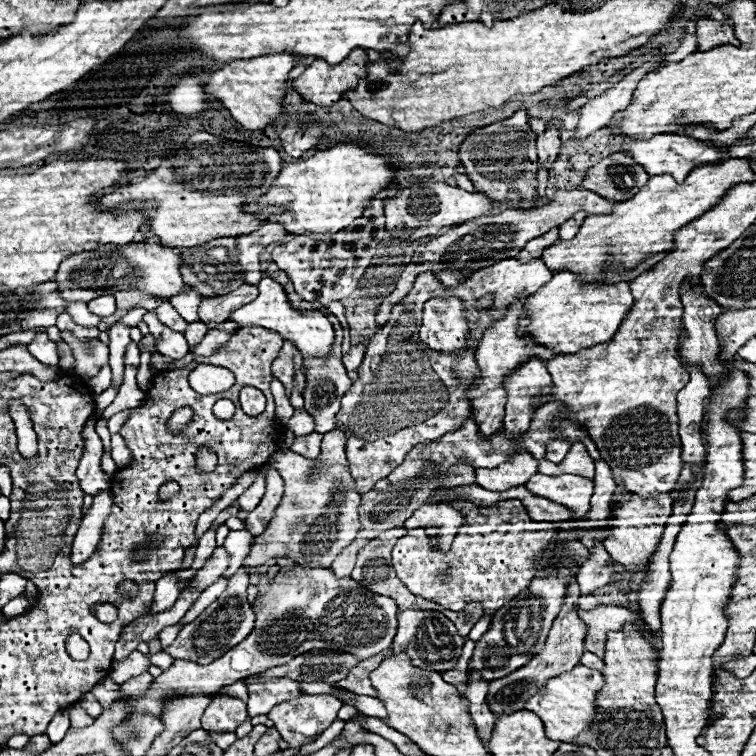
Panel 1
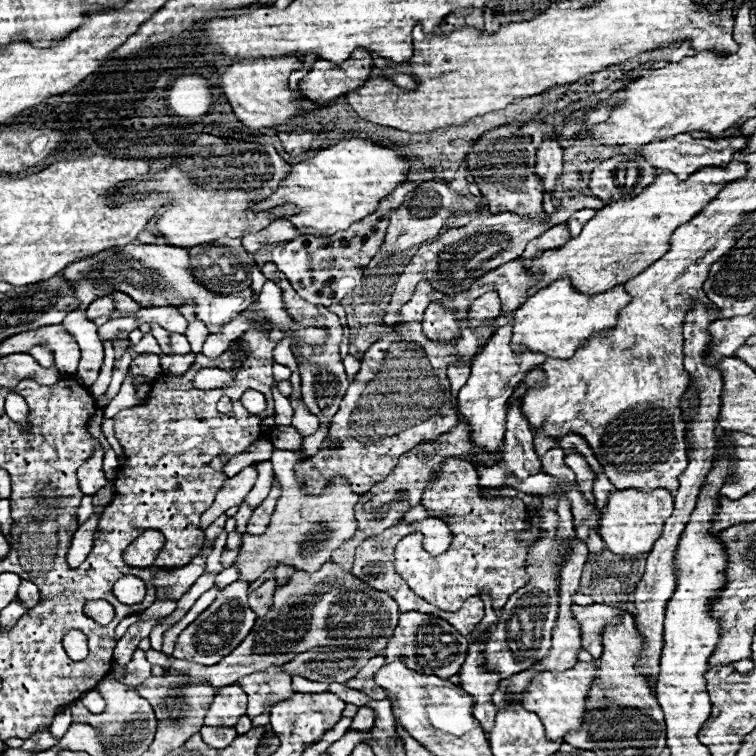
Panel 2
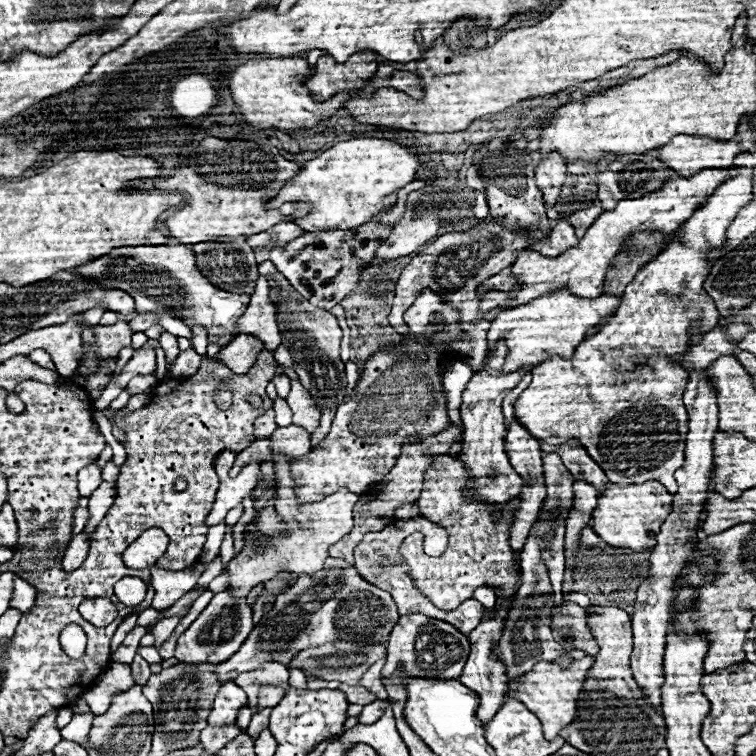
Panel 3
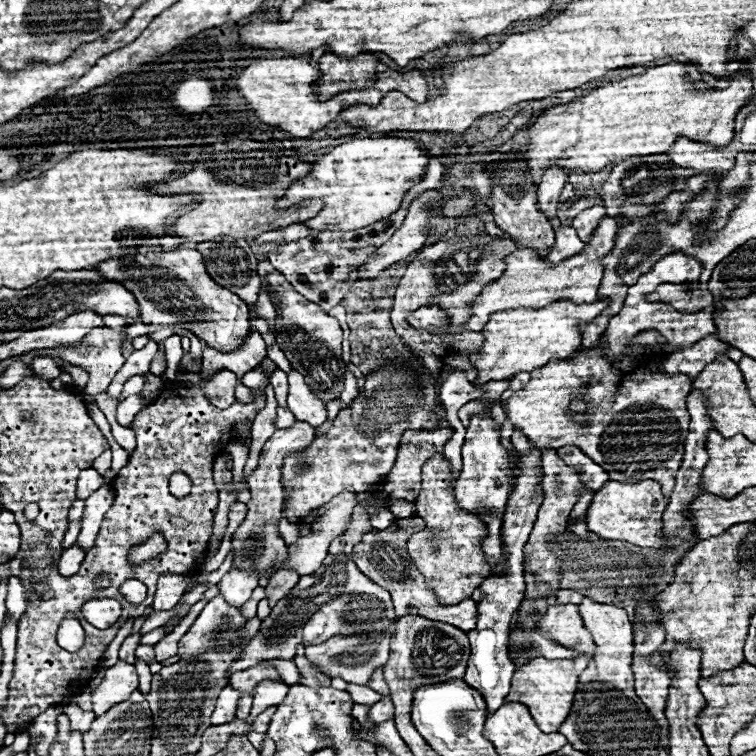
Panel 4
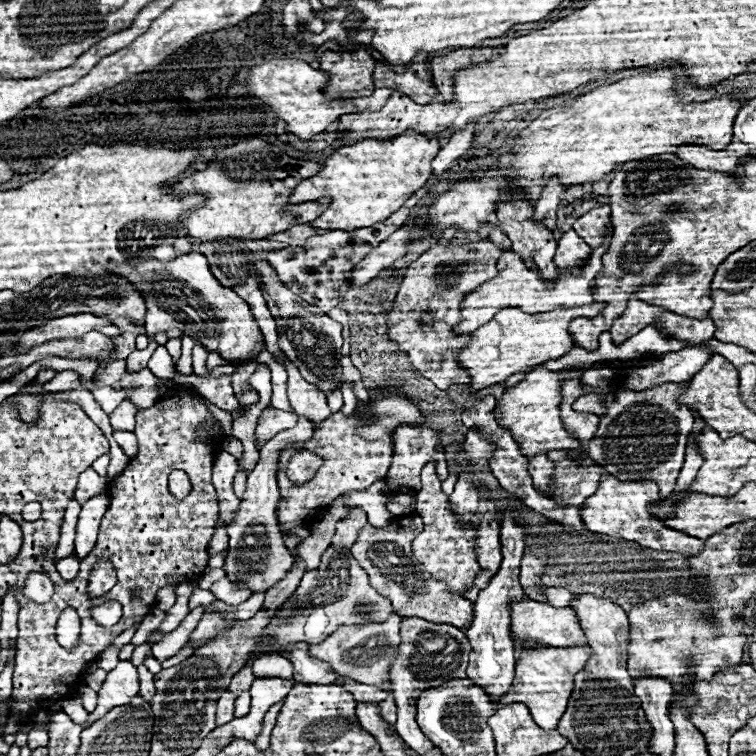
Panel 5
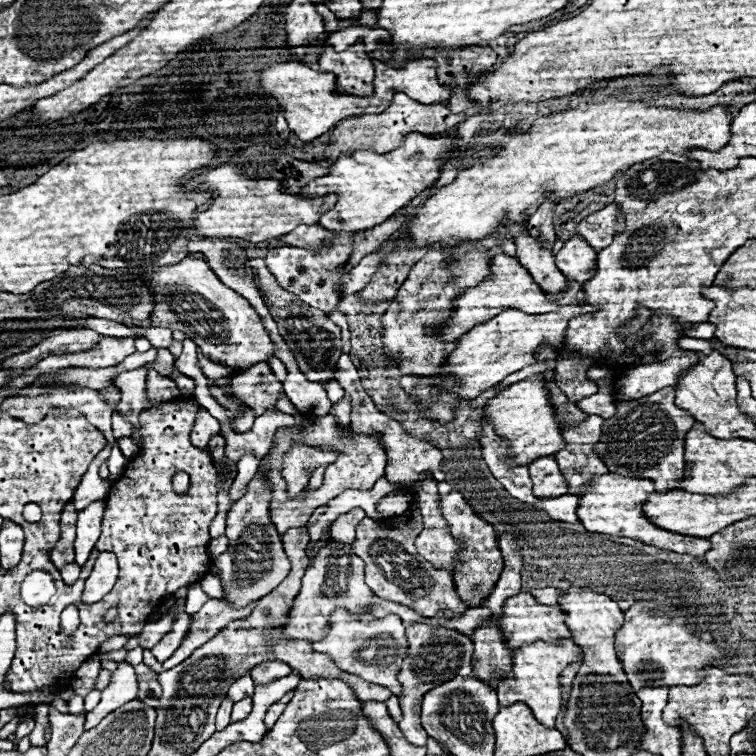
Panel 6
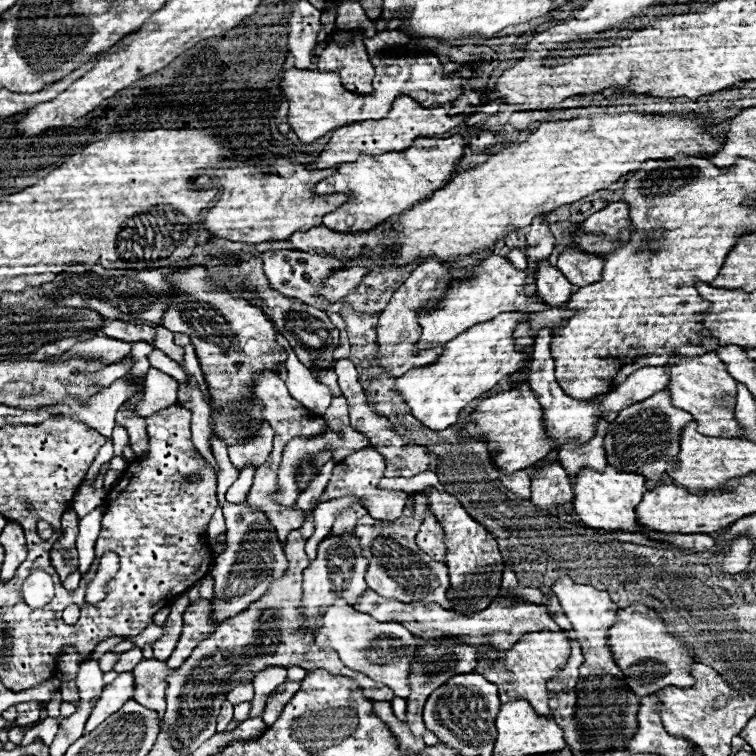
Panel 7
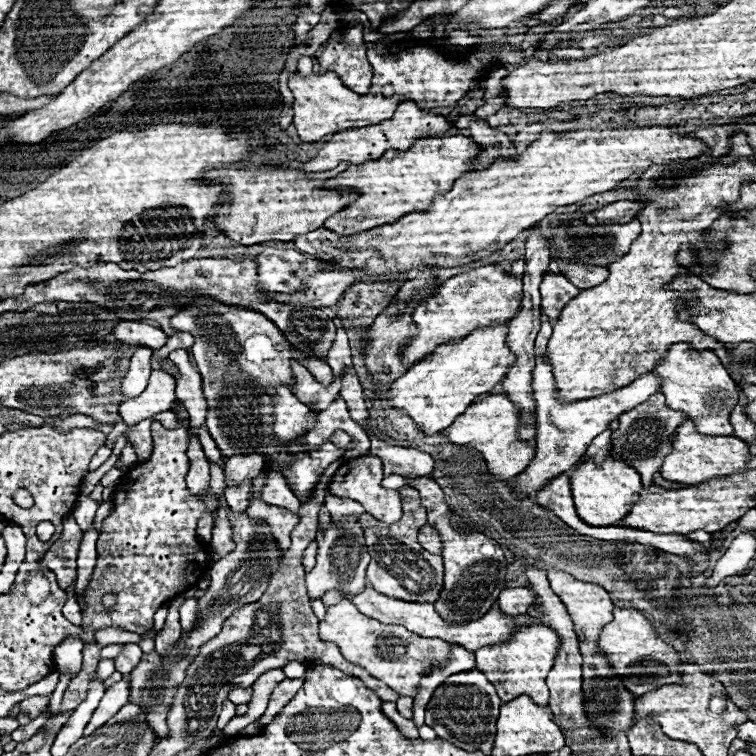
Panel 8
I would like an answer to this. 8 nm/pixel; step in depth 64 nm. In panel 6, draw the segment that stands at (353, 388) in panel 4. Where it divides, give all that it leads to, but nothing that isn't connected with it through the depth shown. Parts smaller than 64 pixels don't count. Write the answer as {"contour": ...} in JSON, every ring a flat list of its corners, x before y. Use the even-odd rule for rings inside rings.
{"contour":[[346,394,336,406,332,406,332,412,330,412,330,414,338,416,340,424,348,426,348,424,350,424,350,412,352,412,352,404,350,404,350,396]]}

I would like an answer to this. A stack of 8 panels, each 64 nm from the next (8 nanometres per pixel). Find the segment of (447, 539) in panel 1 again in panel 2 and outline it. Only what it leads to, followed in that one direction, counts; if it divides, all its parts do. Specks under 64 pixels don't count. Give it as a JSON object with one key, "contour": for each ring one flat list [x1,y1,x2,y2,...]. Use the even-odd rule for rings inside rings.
{"contour":[[416,506,416,508,412,508,412,512,408,512,408,516,404,516,404,522,414,524,414,522,422,522,426,518,430,518,430,512,424,506]]}

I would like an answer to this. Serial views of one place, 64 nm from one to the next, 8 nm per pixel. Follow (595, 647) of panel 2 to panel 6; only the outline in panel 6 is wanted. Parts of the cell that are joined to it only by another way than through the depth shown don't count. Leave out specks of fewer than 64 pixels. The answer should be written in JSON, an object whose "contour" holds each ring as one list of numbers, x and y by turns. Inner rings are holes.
{"contour":[[520,592,520,594,506,600,500,626,504,632,504,640,508,640,510,648,520,648,520,646,532,644,536,640,544,640,544,642,554,644,558,640,564,640,564,638,570,640,572,638,572,632,566,626,566,618,568,618,568,614,564,610,540,604,528,592]]}

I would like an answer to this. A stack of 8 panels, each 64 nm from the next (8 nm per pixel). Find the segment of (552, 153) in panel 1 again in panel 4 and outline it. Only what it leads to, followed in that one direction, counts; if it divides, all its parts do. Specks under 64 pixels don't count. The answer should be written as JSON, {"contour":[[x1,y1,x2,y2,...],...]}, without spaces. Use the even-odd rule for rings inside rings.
{"contour":[[548,166,542,174,542,180,538,182,538,204,540,204,540,210,546,212,548,218,556,216,558,196,562,192,566,180,568,180,568,174,564,168]]}

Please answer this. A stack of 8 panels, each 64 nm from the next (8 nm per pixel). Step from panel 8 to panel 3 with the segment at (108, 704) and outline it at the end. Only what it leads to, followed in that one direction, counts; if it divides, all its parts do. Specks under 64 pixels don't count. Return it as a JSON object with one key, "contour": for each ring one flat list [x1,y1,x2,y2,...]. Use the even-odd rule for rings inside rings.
{"contour":[[112,662,104,670,104,676,100,676,100,680,84,694,84,700,88,702,92,714,104,714,108,710,112,696,130,686,134,686,134,680,130,676,128,664]]}

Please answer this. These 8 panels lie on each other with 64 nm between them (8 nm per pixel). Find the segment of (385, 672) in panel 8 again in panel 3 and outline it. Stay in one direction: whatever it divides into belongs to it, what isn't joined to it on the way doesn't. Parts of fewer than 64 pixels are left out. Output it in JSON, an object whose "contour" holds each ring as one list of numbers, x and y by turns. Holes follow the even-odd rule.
{"contour":[[332,642,332,644,322,644,316,648,306,648,304,652,298,652,290,666,292,668,300,668,306,670,308,674,312,674,318,680,338,680,342,684,350,684,354,686,362,674,370,668,370,664,374,664,376,660,386,658,386,644,364,644,364,642]]}

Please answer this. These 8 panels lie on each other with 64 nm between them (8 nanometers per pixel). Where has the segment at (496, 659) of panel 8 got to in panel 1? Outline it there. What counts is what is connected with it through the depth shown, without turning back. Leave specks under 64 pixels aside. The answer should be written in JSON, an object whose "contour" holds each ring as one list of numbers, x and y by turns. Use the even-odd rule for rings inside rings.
{"contour":[[578,664,574,670,548,680,546,686,540,688,540,692,532,696,532,700,528,700,526,710,542,718,546,726,546,738,570,744,578,738,578,734,586,732,592,726,596,716,596,694,602,690,602,686,604,676,598,670,590,670]]}

